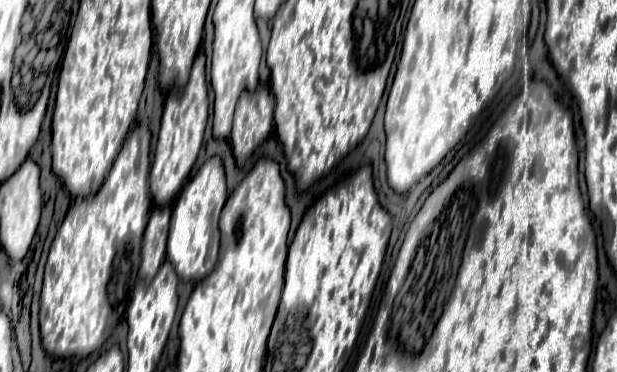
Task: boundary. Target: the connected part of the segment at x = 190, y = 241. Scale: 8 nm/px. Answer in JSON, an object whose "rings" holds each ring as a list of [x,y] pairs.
{"rings":[[[212,156],[198,168],[198,172],[186,182],[186,186],[182,186],[178,198],[174,200],[166,260],[174,266],[174,272],[182,280],[198,282],[214,268],[218,256],[218,242],[220,242],[218,218],[226,198],[228,198],[228,190],[226,190],[224,166],[220,156]]]}

